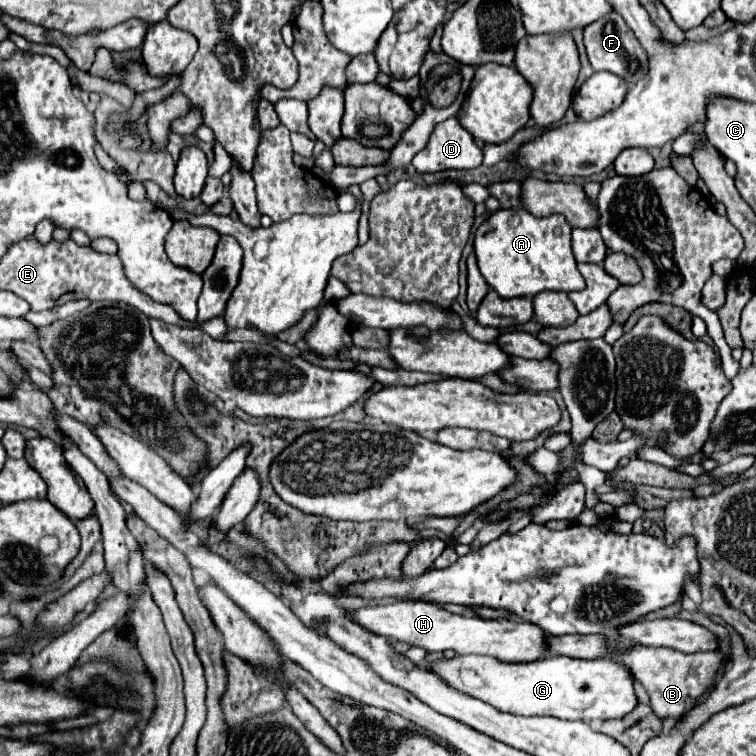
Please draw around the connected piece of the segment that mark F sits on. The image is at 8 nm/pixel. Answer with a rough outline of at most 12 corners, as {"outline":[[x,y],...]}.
{"outline":[[616,12],[584,28],[588,60],[636,84],[648,52]]}

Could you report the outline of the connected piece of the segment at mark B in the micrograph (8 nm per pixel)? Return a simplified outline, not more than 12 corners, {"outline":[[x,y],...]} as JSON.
{"outline":[[636,644],[620,660],[660,718],[680,720],[714,686],[720,652]]}

